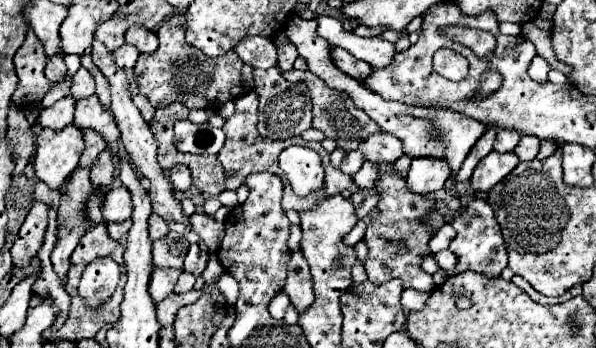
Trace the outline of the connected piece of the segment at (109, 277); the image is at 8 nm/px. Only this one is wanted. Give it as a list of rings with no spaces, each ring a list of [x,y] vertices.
[[[100,258],[88,264],[80,280],[80,294],[88,308],[98,308],[110,300],[120,280],[120,266],[112,258]]]

